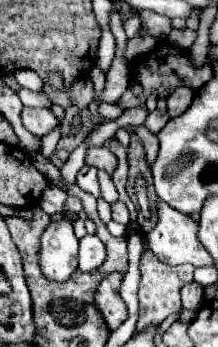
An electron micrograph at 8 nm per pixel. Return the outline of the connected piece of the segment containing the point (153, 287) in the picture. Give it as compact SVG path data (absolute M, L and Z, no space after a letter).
M146 251L140 259L140 273L142 273L142 279L140 279L140 289L138 289L138 303L140 303L140 317L138 317L138 331L140 329L146 329L150 325L158 325L162 323L168 315L172 313L178 313L182 309L182 303L180 303L180 289L192 281L192 275L194 275L194 267L192 265L178 265L178 267L172 267L172 265L166 265L162 261L158 261L154 257L154 253Z

